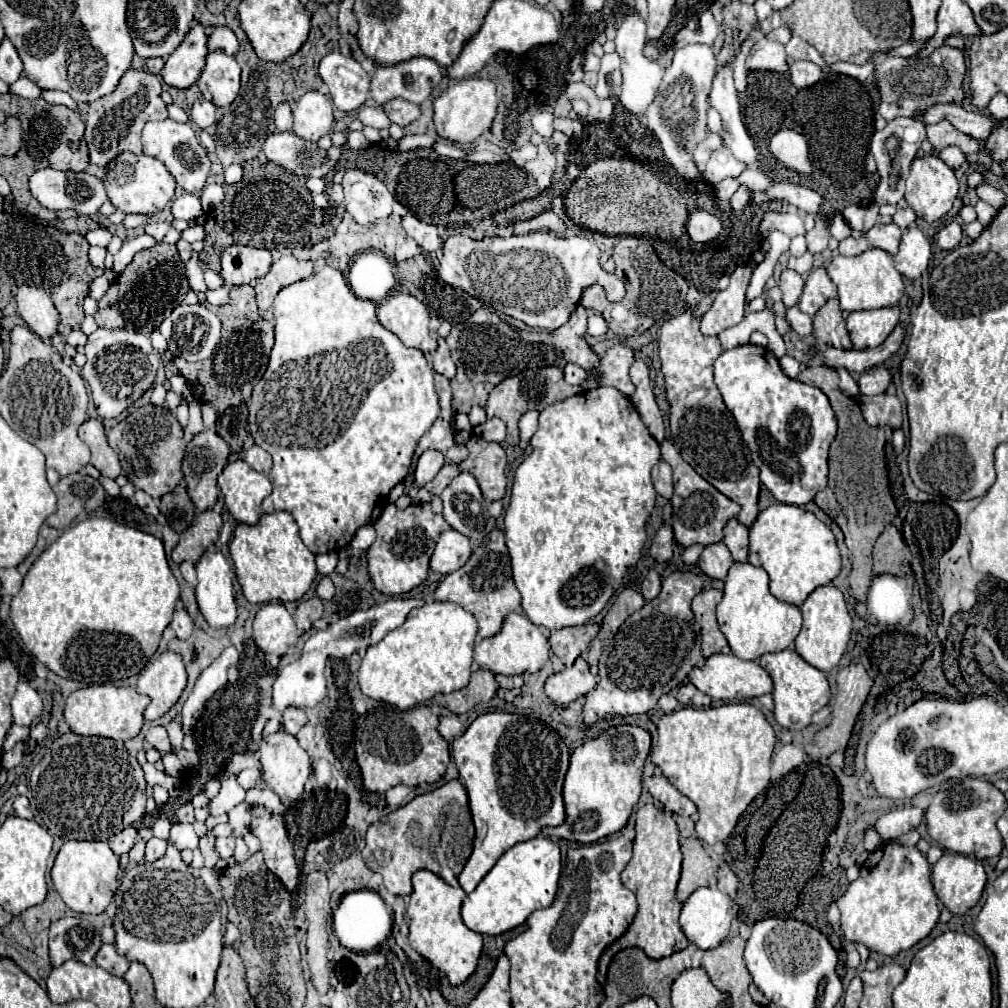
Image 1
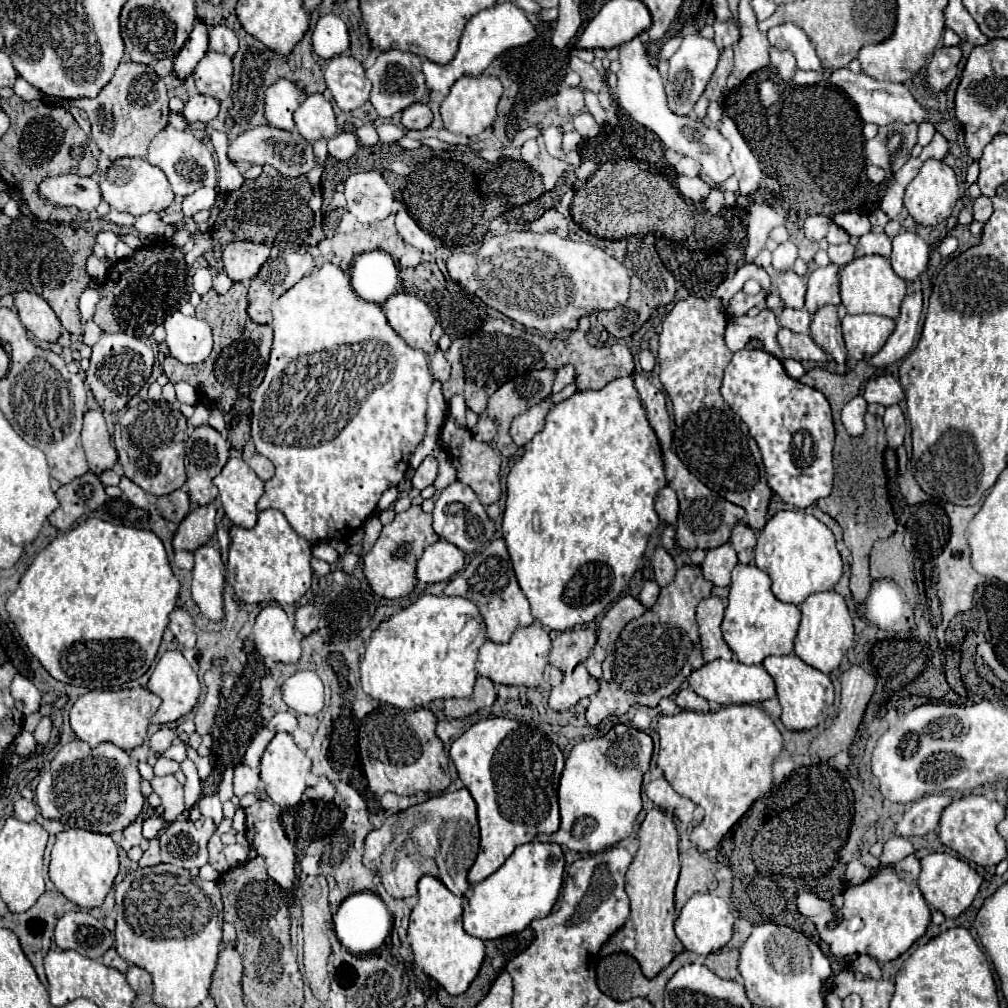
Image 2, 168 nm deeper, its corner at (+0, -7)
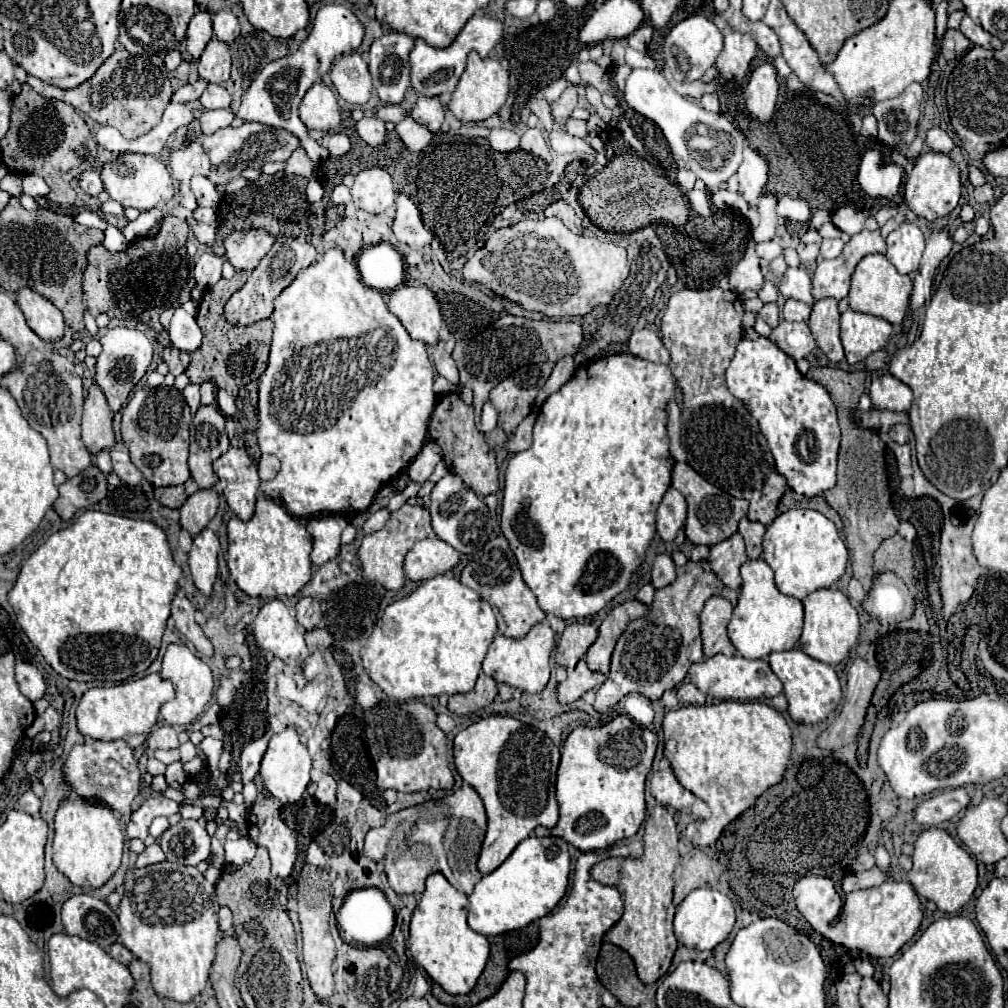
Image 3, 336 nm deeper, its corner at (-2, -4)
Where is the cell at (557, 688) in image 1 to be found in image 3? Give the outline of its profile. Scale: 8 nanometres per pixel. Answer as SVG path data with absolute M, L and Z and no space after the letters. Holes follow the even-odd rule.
M581 660L581 664L575 666L575 670L567 676L565 682L561 682L557 686L557 694L559 694L559 702L561 704L569 704L575 702L581 694L585 694L587 690L595 690L599 688L603 682L603 676L597 672L591 672L585 664L585 660Z

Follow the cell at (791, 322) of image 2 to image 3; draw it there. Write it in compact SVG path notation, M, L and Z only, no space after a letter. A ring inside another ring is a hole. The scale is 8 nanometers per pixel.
M787 300L785 302L785 308L783 308L785 320L789 320L789 322L805 322L805 320L809 320L809 314L811 314L811 306L801 304L799 300Z

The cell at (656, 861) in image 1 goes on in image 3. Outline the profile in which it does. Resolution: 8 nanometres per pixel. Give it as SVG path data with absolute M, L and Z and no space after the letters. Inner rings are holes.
M655 806L645 826L645 852L639 860L635 858L605 858L591 868L591 878L605 884L615 884L625 900L625 912L621 920L605 932L605 940L629 952L635 962L639 980L643 984L655 984L671 966L677 950L673 930L675 906L673 906L673 884L675 868L681 862L677 852L677 828L673 812L665 806Z

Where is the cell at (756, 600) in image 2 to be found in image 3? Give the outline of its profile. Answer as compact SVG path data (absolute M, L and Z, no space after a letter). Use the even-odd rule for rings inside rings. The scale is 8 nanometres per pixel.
M749 560L741 566L741 596L729 622L729 638L733 646L745 658L767 658L777 650L791 650L803 628L803 604L793 596L785 596L777 590L773 570L763 560Z

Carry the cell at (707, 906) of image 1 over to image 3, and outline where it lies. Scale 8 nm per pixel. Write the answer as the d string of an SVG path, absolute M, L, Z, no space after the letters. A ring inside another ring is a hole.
M697 888L697 892L691 892L675 912L675 936L677 942L695 948L695 950L713 950L719 942L723 942L735 924L735 908L733 902L713 888Z

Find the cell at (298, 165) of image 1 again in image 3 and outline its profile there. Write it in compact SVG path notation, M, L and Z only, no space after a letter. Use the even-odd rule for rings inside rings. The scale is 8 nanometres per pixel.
M245 122L243 126L239 128L221 128L217 130L215 134L207 136L203 132L195 132L195 130L187 130L187 136L185 136L185 144L191 144L191 142L199 142L209 160L211 160L211 180L217 184L217 186L225 186L229 180L233 178L239 178L243 170L247 168L253 168L253 170L259 170L263 164L267 162L277 162L277 160L287 160L291 156L291 152L295 148L299 148L299 140L291 134L291 132L285 132L285 130L277 130L277 128L269 128L265 124L259 124L259 122Z

